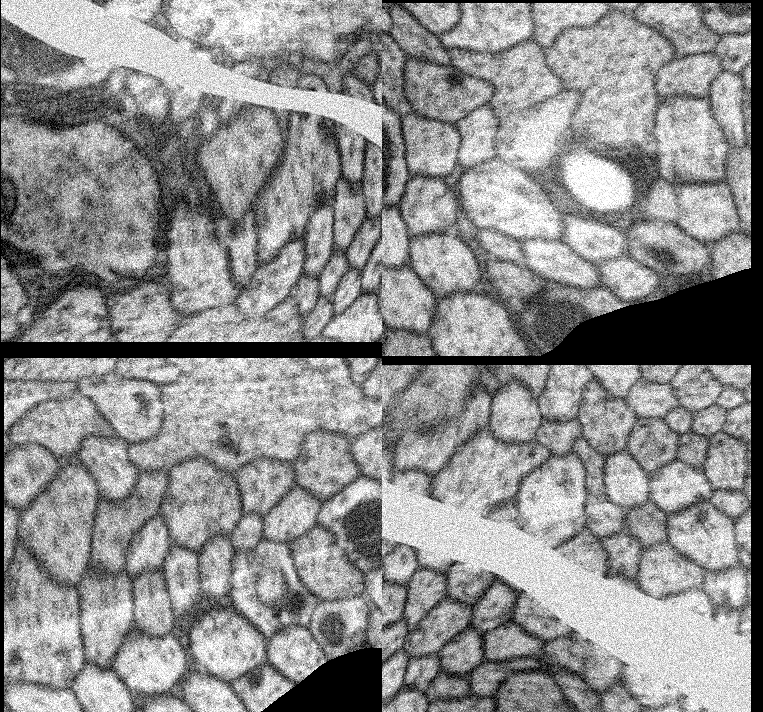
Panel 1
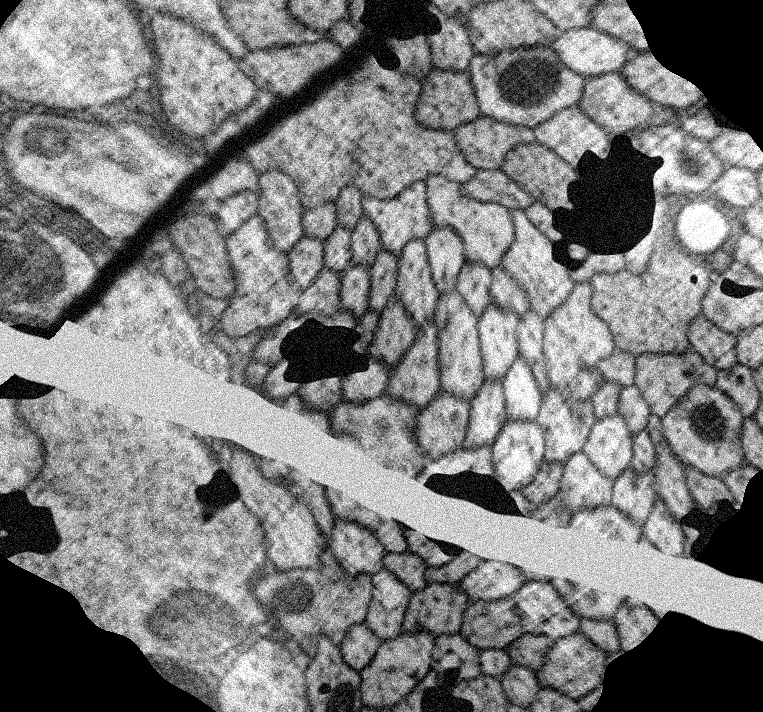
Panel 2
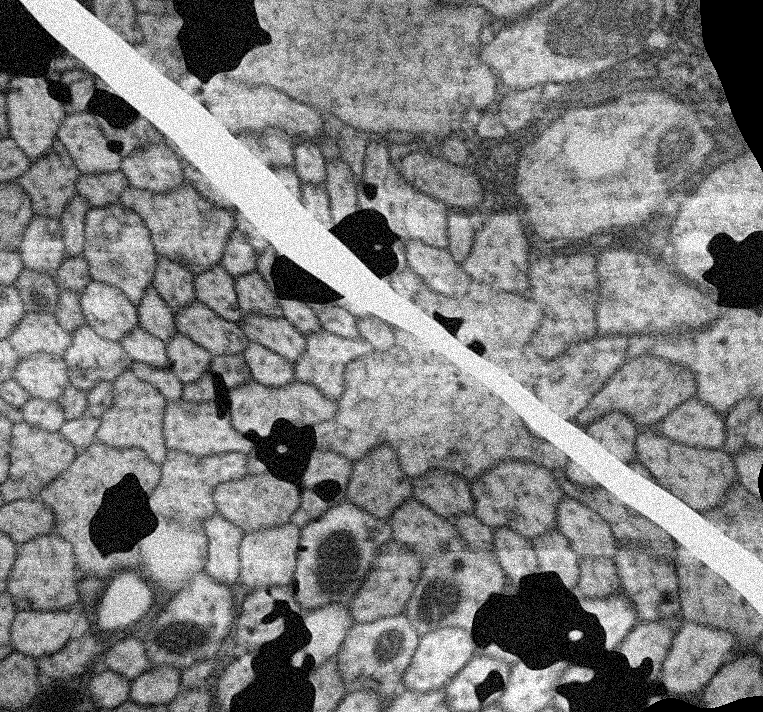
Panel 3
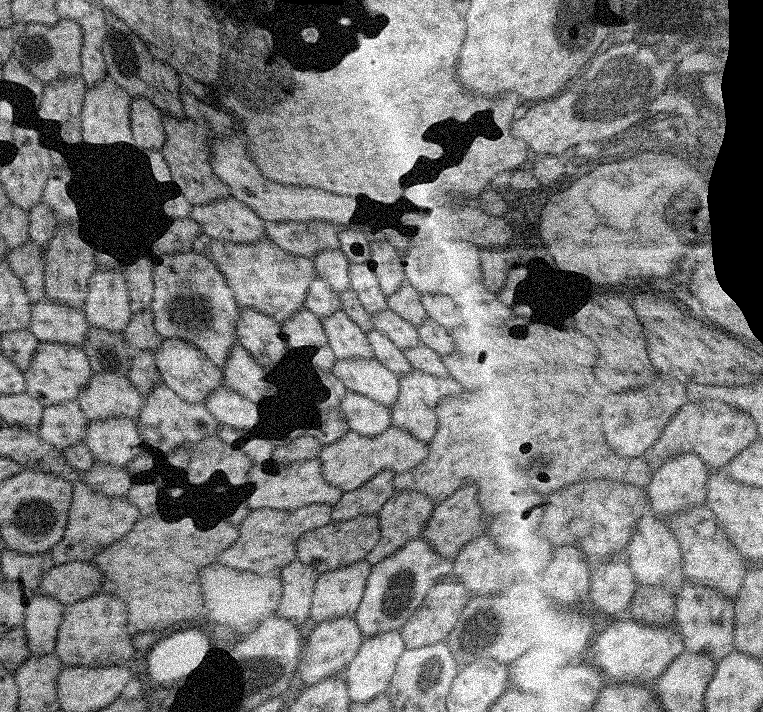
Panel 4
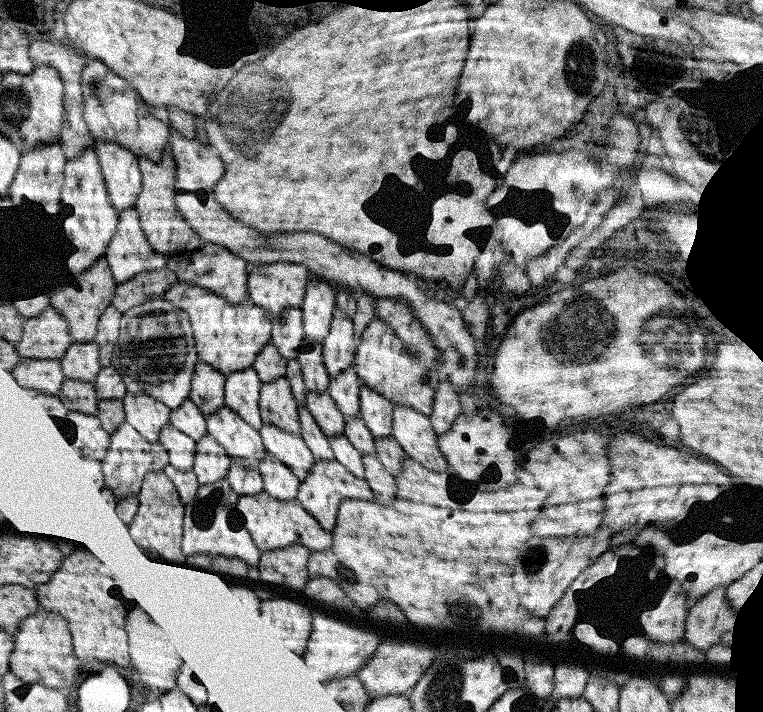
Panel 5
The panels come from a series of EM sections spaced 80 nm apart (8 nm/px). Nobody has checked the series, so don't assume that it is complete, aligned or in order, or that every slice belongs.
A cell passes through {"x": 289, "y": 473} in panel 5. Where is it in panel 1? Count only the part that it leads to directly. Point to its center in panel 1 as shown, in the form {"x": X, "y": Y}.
{"x": 388, "y": 679}

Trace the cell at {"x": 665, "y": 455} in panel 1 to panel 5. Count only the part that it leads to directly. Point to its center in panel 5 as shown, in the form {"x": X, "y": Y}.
{"x": 47, "y": 338}

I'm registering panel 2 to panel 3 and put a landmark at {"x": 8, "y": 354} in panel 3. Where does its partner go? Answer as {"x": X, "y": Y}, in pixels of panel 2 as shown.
{"x": 622, "y": 482}

